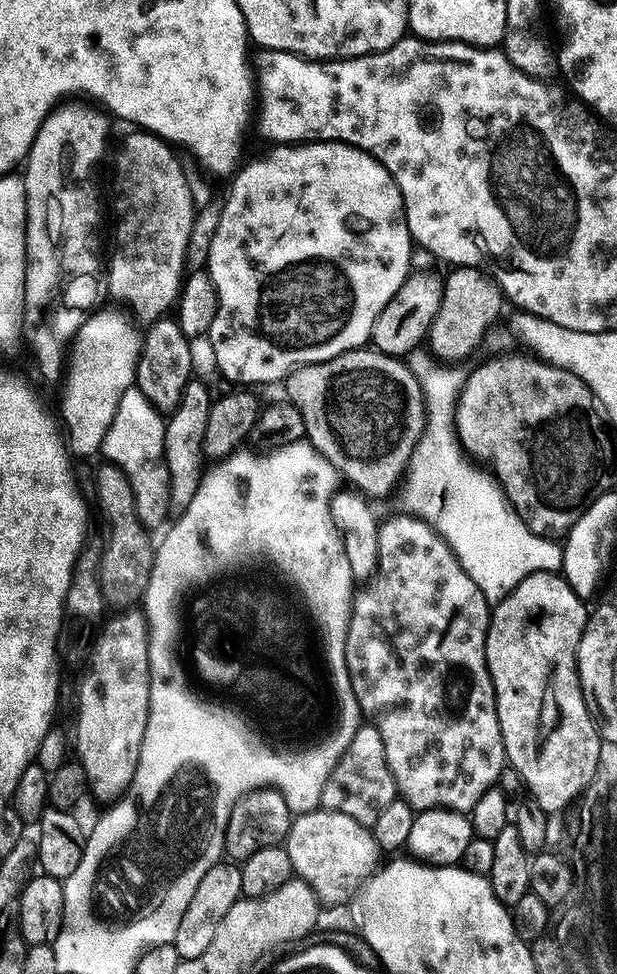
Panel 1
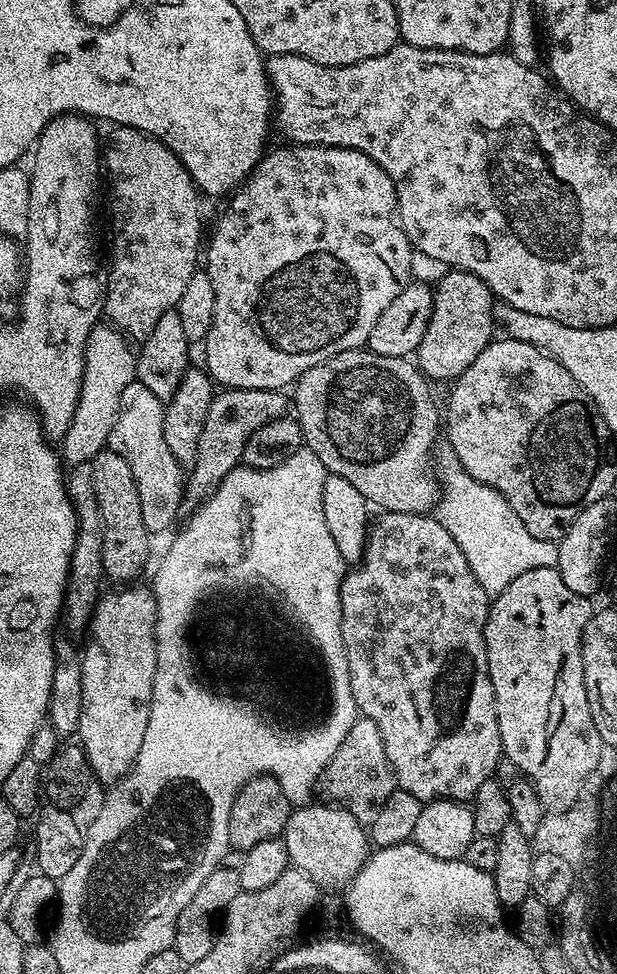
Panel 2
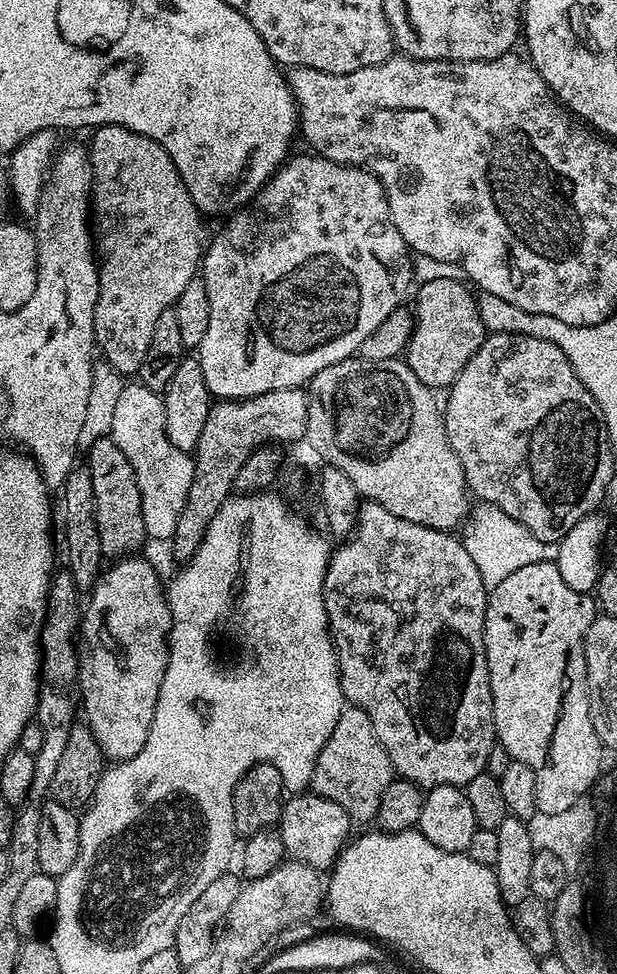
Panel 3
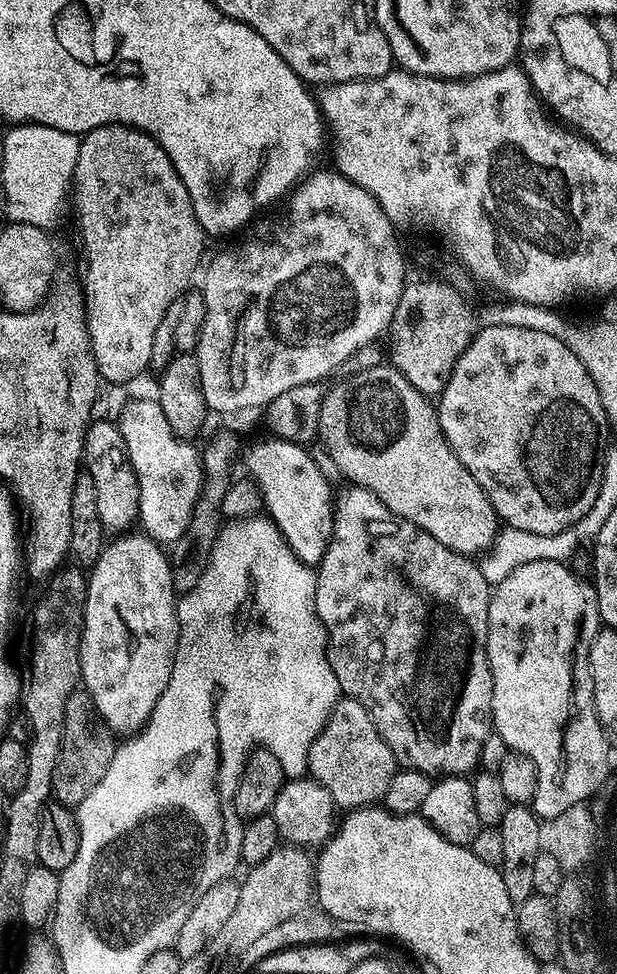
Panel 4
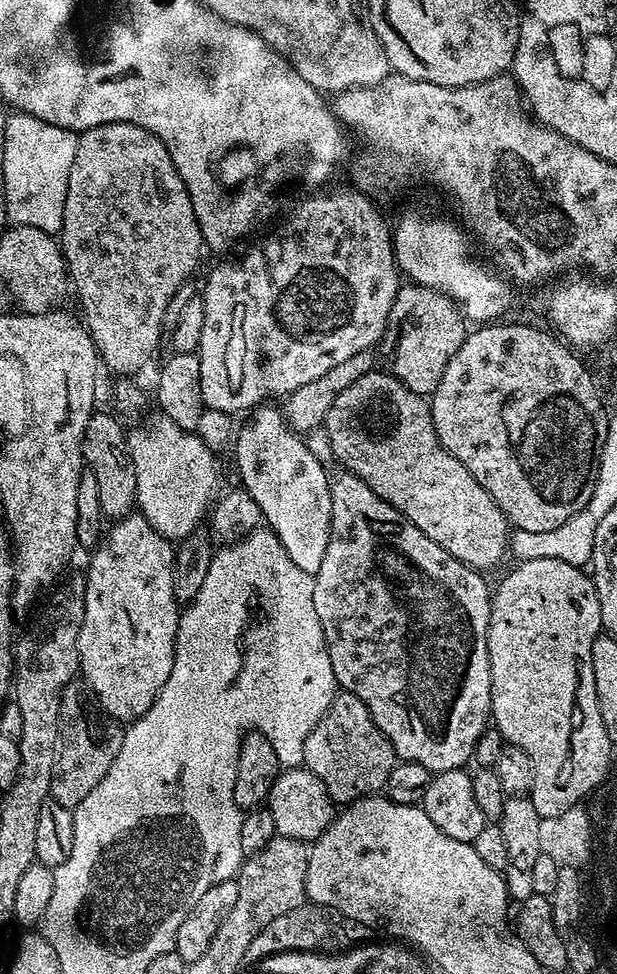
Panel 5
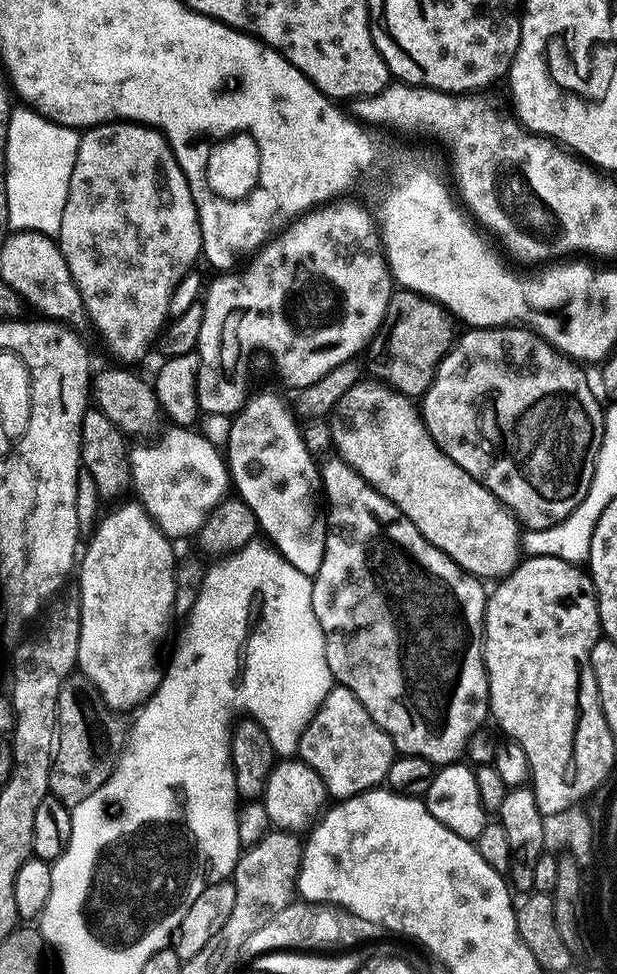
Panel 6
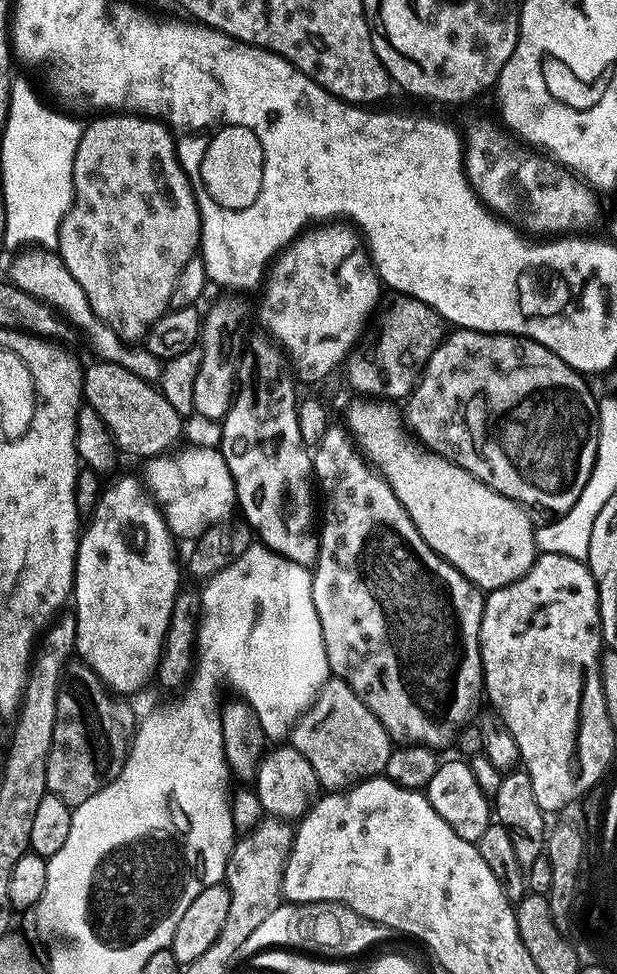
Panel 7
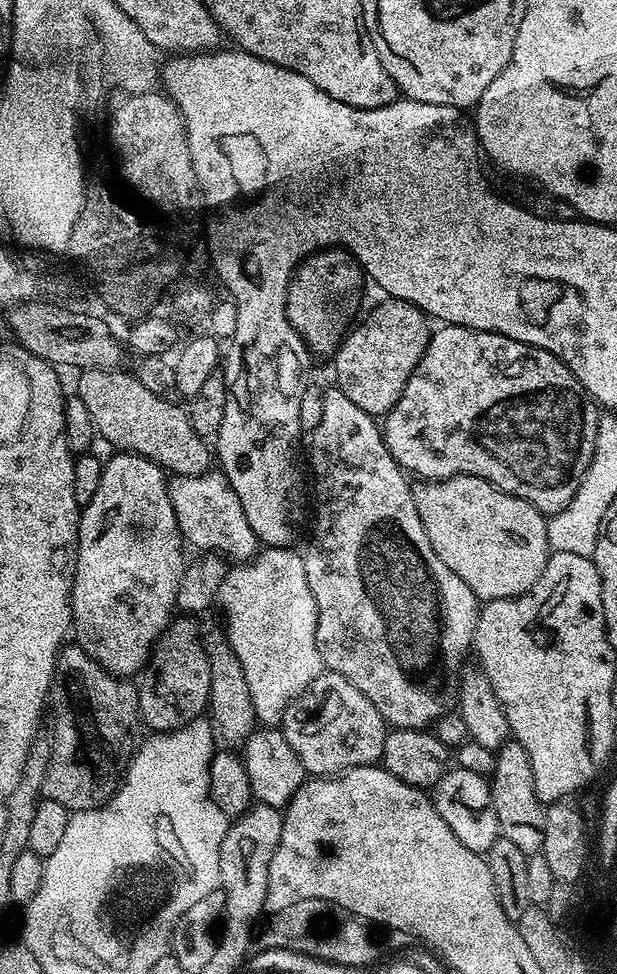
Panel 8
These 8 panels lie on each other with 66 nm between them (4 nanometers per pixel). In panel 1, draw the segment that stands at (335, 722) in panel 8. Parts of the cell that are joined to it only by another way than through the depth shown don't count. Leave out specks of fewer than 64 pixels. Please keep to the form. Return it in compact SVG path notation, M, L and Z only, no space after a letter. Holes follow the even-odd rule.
M361 723L354 738L350 738L350 746L346 746L342 758L338 758L334 770L330 770L326 786L322 786L320 808L326 812L346 814L354 818L354 822L370 826L397 796L394 774L390 774L386 762L386 746L382 746L382 734L378 734L375 723Z

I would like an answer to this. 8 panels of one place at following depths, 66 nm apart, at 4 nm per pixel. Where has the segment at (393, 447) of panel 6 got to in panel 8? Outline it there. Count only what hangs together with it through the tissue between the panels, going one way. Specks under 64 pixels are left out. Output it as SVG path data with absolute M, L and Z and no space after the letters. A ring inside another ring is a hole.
M477 476L420 482L413 487L412 497L434 554L470 586L477 600L510 600L538 582L550 549L548 520L533 504Z

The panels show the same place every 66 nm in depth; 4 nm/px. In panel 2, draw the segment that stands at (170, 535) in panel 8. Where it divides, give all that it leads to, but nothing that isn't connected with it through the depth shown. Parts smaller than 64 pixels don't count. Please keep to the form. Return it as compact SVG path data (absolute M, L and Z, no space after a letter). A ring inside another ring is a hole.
M124 586L121 592L105 591L101 595L95 612L90 621L90 633L93 640L85 648L82 648L81 659L81 718L78 729L78 743L84 749L84 756L92 768L93 777L97 781L101 780L105 786L111 786L124 779L132 771L134 762L138 758L138 750L142 750L142 738L146 738L146 726L150 722L150 705L152 705L152 683L156 673L156 599L152 597L151 591L147 587L132 588L136 586Z

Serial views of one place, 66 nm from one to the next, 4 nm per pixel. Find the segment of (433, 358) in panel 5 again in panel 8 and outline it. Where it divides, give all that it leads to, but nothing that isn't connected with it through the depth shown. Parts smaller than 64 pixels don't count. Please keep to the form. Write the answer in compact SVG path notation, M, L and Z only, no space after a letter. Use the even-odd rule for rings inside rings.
M393 296L384 298L381 304L373 306L372 313L353 332L351 329L341 339L339 348L331 357L332 372L336 375L335 387L340 388L342 394L346 394L346 398L350 398L354 406L358 406L358 410L366 410L366 414L370 414L373 418L387 416L388 411L398 402L410 374L424 356L430 335L428 323L430 323L429 317L410 302Z

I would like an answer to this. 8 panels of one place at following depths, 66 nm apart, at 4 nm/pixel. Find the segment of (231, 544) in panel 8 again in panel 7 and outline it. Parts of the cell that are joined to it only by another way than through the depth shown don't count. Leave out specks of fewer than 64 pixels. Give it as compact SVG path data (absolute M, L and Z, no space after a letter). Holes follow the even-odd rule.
M215 447L188 448L178 456L171 456L170 454L165 454L163 456L151 457L145 463L148 465L145 466L142 476L146 481L146 487L152 498L160 505L160 512L163 514L173 537L180 539L181 536L182 539L192 542L211 528L224 524L231 517L228 515L232 511L234 513L237 511L238 505L236 503L234 478L226 466L224 455Z

